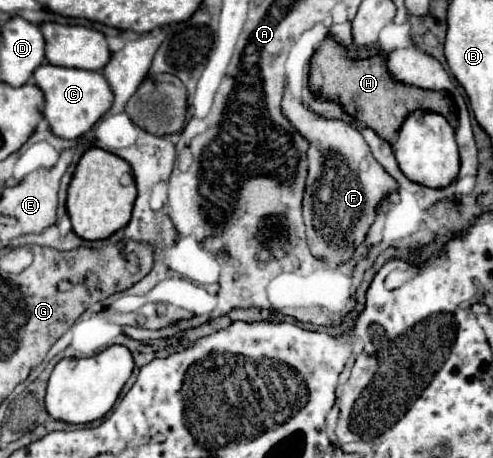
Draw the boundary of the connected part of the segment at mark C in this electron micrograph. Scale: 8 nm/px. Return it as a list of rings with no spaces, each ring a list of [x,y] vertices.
[[[44,63],[34,71],[32,79],[44,93],[44,119],[50,123],[52,133],[62,139],[78,139],[80,135],[90,131],[114,101],[114,95],[110,95],[110,85],[100,71],[68,69]]]

